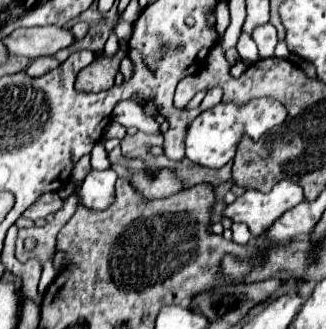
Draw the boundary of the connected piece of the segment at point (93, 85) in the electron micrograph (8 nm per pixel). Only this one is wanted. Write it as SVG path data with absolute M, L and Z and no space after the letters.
M121 42L121 52L115 58L109 60L107 56L103 56L103 58L99 58L99 62L93 62L87 68L83 68L77 74L75 90L77 92L109 90L113 86L113 80L115 80L115 74L119 70L119 62L123 56L127 56L127 42Z

